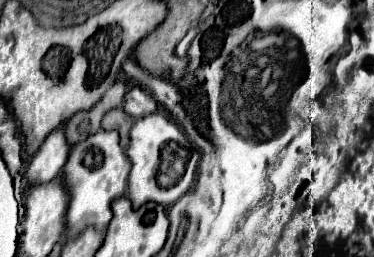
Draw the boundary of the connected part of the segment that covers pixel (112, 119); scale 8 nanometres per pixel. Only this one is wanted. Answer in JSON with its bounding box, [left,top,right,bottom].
[102,107,134,149]

